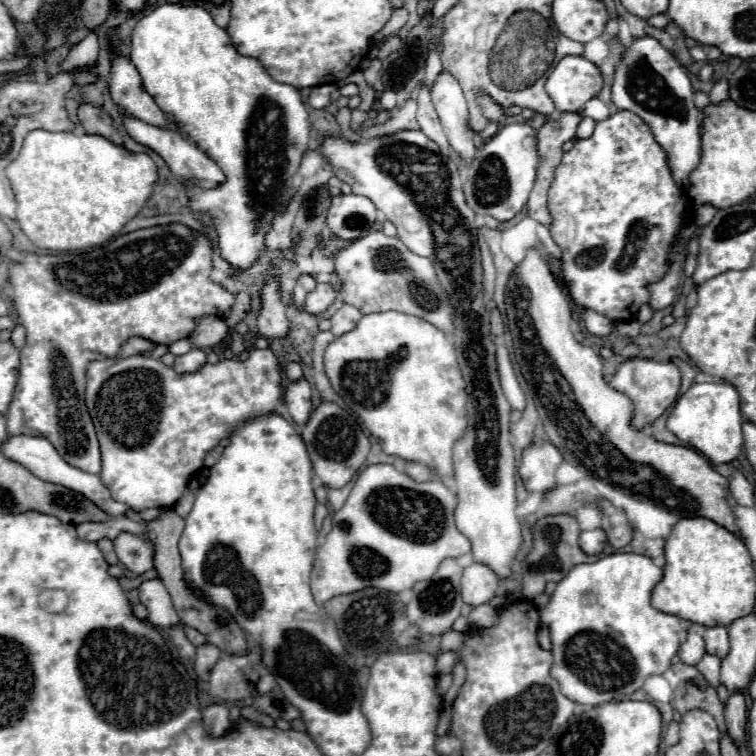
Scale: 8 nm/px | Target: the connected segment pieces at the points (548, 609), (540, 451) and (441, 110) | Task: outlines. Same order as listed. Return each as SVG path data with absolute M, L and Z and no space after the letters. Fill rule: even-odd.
M611 553L599 557L597 561L573 567L569 575L557 583L549 603L539 609L539 617L541 623L547 625L551 637L551 675L557 679L561 691L569 699L581 705L601 705L615 701L641 689L649 675L657 675L669 669L669 663L677 655L679 645L687 639L691 623L651 607L651 591L661 581L661 575L663 569L653 565L653 561L645 555Z
M549 441L527 447L519 463L519 475L525 483L525 489L529 493L547 493L555 489L555 471L561 461L561 453Z
M441 71L437 79L433 81L431 87L431 99L435 105L435 111L441 119L441 125L445 127L447 139L451 147L465 159L475 157L475 147L473 147L473 131L469 127L469 113L467 113L467 103L463 97L463 91L449 75L447 71Z

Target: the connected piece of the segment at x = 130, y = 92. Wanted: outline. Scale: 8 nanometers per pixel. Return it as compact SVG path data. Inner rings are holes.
M113 49L113 61L111 61L111 81L109 81L111 99L129 115L135 115L143 119L145 123L157 125L157 127L169 127L177 129L173 123L169 123L163 115L163 111L157 107L153 97L143 89L141 77L133 63L119 55Z

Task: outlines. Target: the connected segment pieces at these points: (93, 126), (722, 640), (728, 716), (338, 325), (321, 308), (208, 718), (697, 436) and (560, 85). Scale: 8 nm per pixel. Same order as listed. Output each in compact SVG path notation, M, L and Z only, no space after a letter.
M81 105L81 107L79 107L79 119L81 119L81 125L85 127L87 133L103 135L103 137L107 137L111 143L123 145L123 137L121 137L121 133L113 127L111 117L105 115L99 107Z
M709 627L703 635L705 639L705 647L709 655L717 655L717 657L725 657L729 653L729 637L727 637L727 629L725 627Z
M735 693L729 697L725 705L725 725L731 741L741 747L745 743L745 727L747 727L747 705L743 693Z
M343 305L333 317L331 317L331 333L335 335L335 337L341 337L341 335L345 335L345 333L349 333L349 331L353 331L353 327L357 327L357 323L361 321L361 311L357 311L357 307L353 307L353 305Z
M317 283L315 291L311 291L307 295L305 311L311 315L323 315L327 311L327 307L335 301L335 297L337 297L337 293L329 283Z
M213 703L203 709L203 723L207 727L209 735L221 737L229 731L231 721L229 721L229 707L225 703Z
M693 383L687 393L677 399L667 417L667 429L689 447L701 451L713 466L729 463L741 453L741 423L739 393L729 383Z
M563 57L549 73L545 91L559 113L581 113L583 105L603 87L601 71L585 57Z

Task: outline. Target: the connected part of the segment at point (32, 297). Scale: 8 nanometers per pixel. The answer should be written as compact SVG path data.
M179 223L139 229L87 253L27 253L25 263L13 263L9 283L19 321L27 331L27 343L21 349L15 401L23 411L27 427L37 435L47 437L69 465L79 467L87 473L99 473L99 443L95 437L93 421L85 407L87 365L95 359L115 357L123 341L127 341L129 337L139 335L153 341L155 345L169 345L177 339L189 337L199 317L221 317L221 313L235 303L235 295L209 279L211 269L213 265L209 239Z

